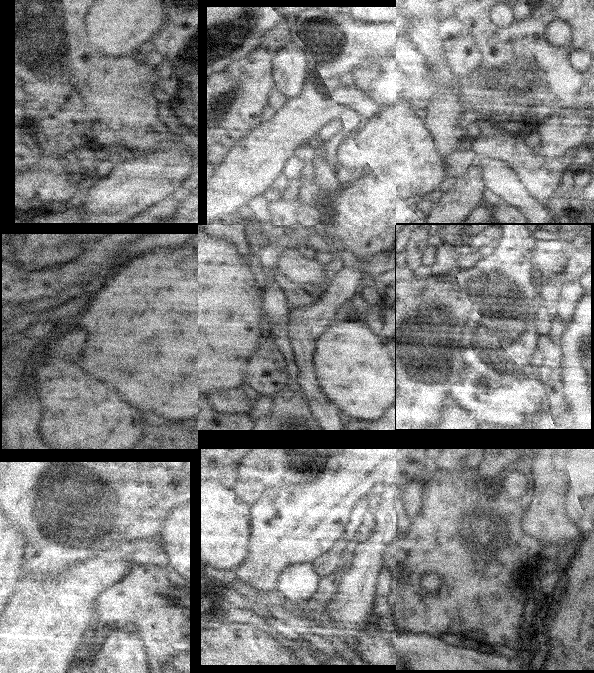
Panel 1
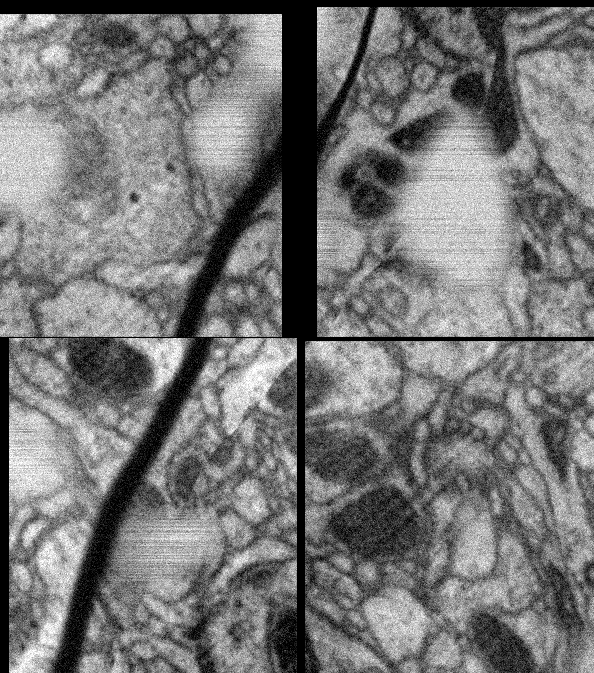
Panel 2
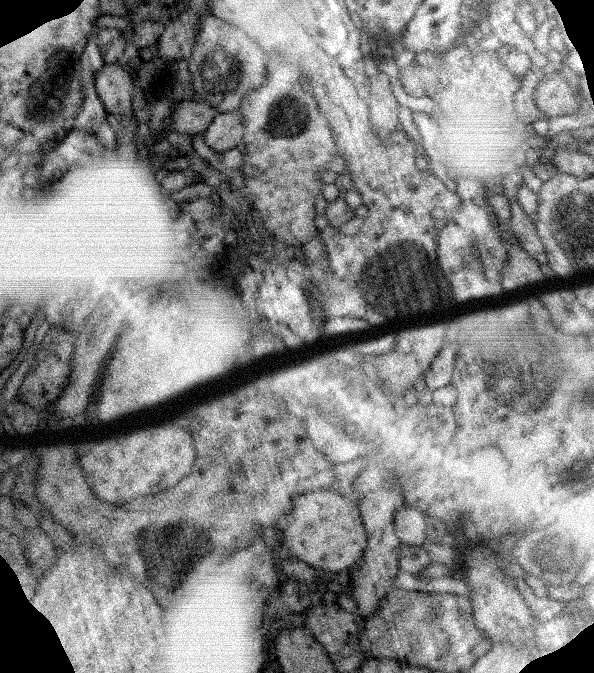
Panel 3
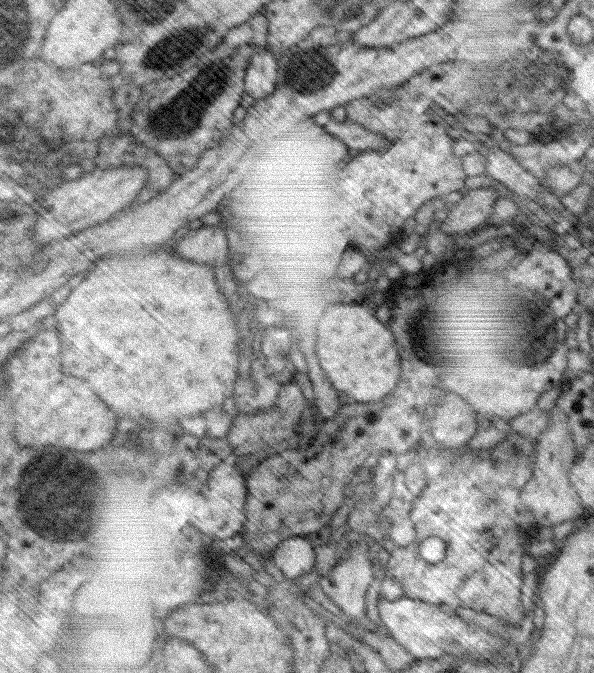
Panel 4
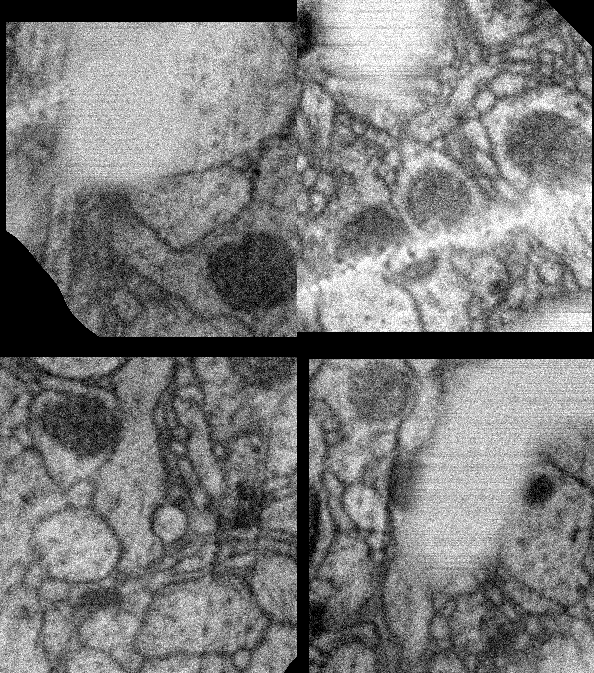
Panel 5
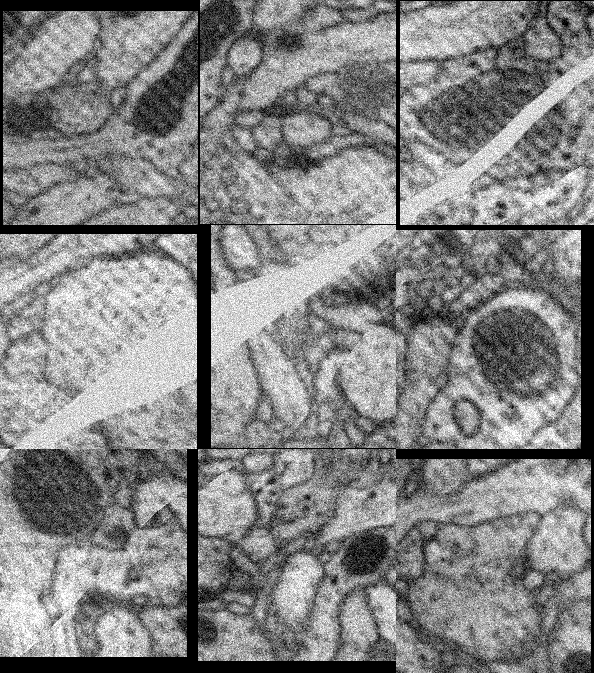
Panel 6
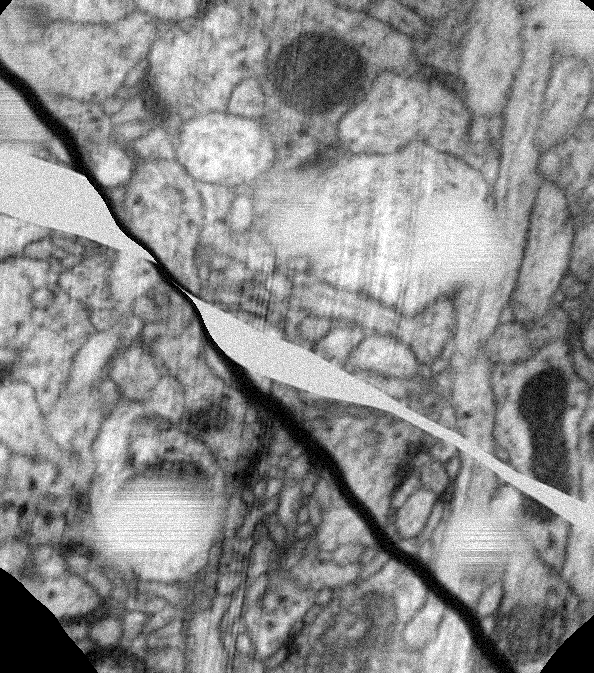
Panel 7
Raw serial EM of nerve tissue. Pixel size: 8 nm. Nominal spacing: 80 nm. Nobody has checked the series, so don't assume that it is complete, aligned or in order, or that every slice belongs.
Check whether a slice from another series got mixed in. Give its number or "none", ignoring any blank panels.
2

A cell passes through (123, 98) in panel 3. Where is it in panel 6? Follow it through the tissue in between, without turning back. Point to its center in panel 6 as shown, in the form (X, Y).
(246, 55)

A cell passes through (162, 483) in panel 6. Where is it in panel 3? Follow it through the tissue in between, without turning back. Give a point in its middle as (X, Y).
(327, 529)

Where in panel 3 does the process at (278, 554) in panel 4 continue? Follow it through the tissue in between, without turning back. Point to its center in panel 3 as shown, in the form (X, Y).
(410, 524)

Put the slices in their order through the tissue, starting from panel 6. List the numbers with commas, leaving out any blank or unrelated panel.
6, 7, 4, 1, 5, 3

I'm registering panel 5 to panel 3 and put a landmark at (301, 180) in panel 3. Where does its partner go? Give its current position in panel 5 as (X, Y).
(562, 540)

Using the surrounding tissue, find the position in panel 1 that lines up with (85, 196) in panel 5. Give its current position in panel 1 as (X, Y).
(18, 327)

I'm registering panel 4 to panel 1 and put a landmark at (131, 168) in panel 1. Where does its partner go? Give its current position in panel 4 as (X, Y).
(96, 173)

